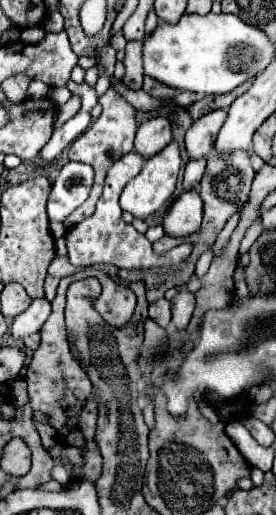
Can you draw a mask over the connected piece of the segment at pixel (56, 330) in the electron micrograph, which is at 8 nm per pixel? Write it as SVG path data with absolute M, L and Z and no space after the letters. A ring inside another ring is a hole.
M84 272L67 276L60 282L58 286L58 294L52 302L52 314L46 320L46 324L40 330L42 336L42 344L40 348L34 352L28 368L26 368L26 378L28 378L28 396L30 396L30 404L34 410L40 410L42 414L48 416L50 426L64 438L68 438L68 446L76 446L82 450L84 456L84 464L82 466L72 466L70 468L70 478L72 482L78 482L78 478L82 480L90 480L94 482L94 462L100 462L100 454L98 454L98 446L94 440L94 432L96 432L96 420L98 420L98 408L96 402L92 398L92 384L86 376L86 372L82 370L82 366L78 364L78 360L74 360L74 356L70 354L70 345L66 334L65 326L65 307L66 293L69 285L73 281L84 278ZM60 380L62 380L62 388L60 388ZM64 428L64 432L62 432ZM78 436L80 442L76 440Z

